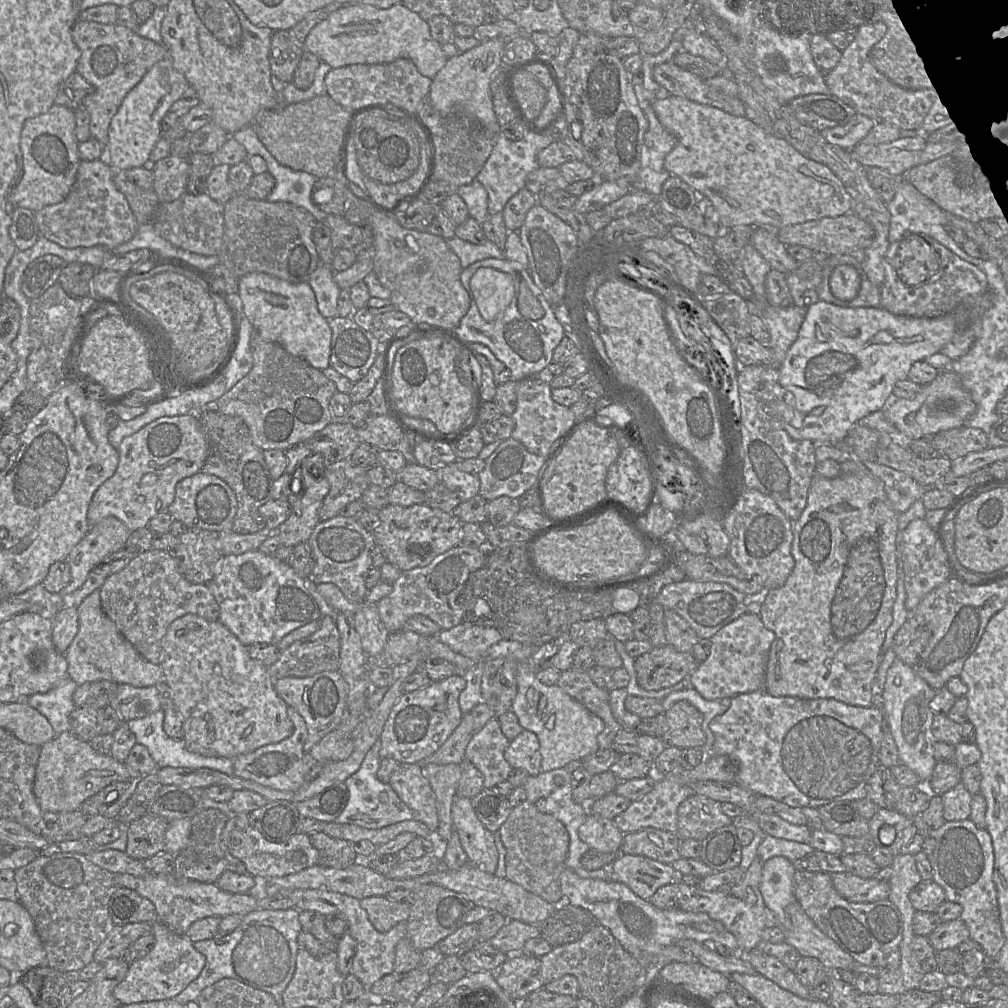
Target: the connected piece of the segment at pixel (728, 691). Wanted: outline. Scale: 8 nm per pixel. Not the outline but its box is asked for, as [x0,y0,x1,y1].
[690,614,775,700]

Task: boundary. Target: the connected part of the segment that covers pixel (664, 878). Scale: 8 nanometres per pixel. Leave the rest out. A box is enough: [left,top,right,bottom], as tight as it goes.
[609,854,676,901]

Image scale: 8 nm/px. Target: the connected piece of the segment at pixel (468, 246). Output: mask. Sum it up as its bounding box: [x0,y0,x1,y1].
[445,236,506,269]

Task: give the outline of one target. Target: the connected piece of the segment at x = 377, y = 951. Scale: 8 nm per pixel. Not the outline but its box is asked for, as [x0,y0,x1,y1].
[258,881,406,988]

